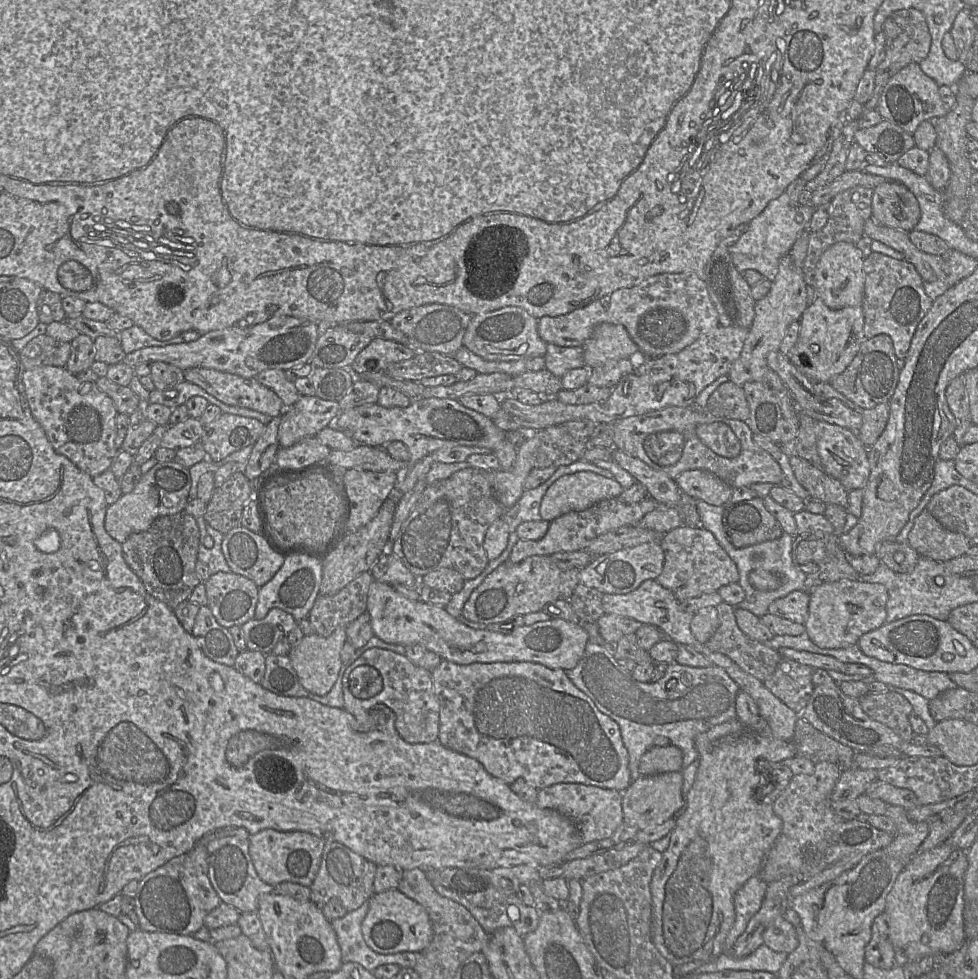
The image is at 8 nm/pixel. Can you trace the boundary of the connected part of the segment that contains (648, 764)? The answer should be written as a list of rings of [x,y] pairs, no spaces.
[[[673,745],[653,746],[642,755],[638,769],[641,775],[678,772],[682,770],[682,762],[683,753],[680,748]]]

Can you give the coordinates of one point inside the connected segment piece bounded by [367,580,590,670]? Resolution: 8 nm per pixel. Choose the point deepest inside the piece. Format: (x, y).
(555, 643)

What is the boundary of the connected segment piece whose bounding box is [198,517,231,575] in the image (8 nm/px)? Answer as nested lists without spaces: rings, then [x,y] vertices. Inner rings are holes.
[[[199,517],[199,526],[200,541],[198,546],[198,560],[208,566],[211,575],[217,572],[231,572],[231,569],[222,552],[222,541],[224,534],[211,527],[206,522],[204,517]],[[208,534],[214,540],[214,545],[212,548],[206,548],[202,544],[203,538]]]

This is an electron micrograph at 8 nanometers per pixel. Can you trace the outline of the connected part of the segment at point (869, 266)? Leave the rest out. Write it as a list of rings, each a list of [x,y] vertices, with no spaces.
[[[872,252],[864,258],[863,270],[865,274],[864,296],[862,301],[864,336],[866,339],[869,339],[880,334],[888,335],[893,342],[895,356],[900,360],[904,360],[916,328],[930,310],[933,300],[925,293],[924,281],[915,267],[906,260],[896,260],[884,254]]]

